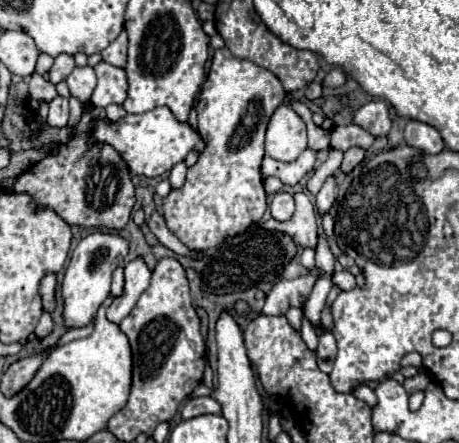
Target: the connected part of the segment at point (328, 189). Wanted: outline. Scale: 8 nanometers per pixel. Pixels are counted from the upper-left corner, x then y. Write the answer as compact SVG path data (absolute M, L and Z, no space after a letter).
M327 177L327 181L325 181L325 185L321 187L321 191L317 193L317 209L319 209L319 213L321 215L325 215L329 209L331 209L331 205L333 205L333 201L335 201L335 195L337 195L337 183L335 183L335 177Z

